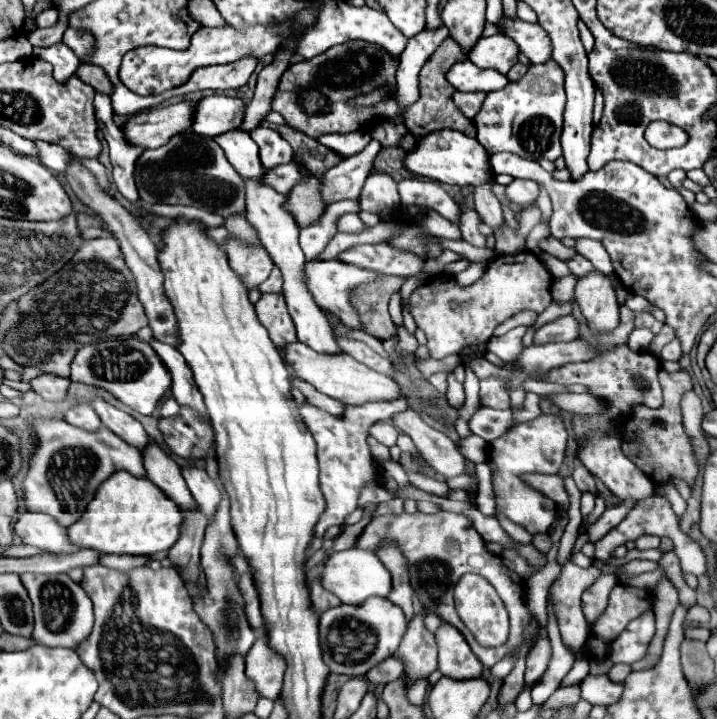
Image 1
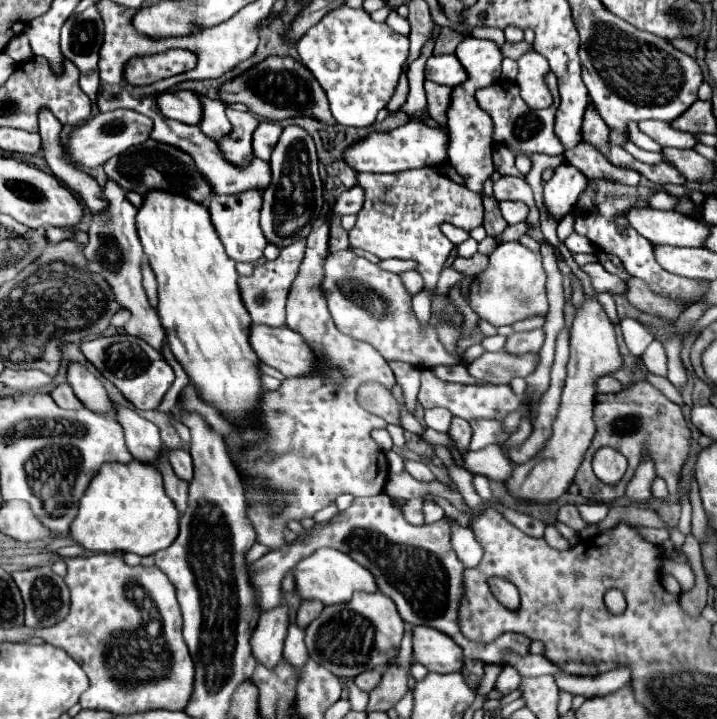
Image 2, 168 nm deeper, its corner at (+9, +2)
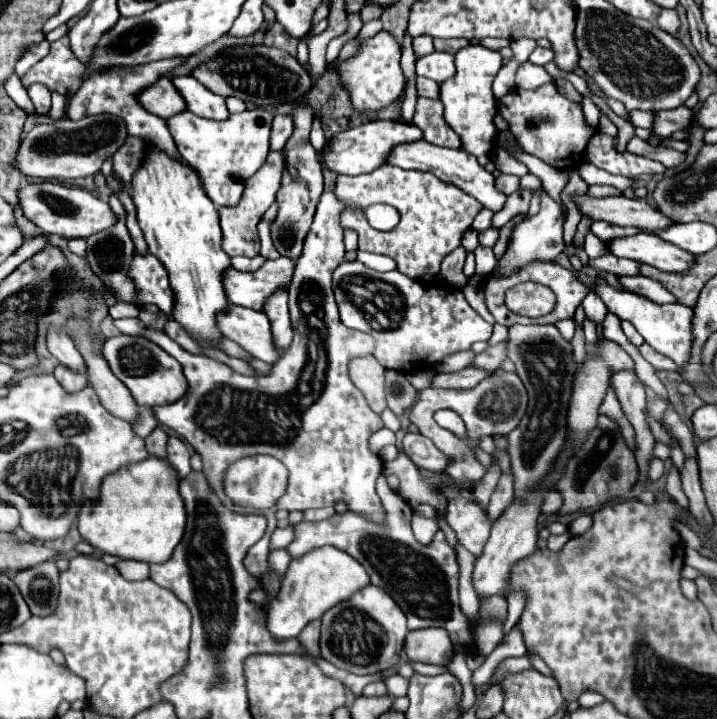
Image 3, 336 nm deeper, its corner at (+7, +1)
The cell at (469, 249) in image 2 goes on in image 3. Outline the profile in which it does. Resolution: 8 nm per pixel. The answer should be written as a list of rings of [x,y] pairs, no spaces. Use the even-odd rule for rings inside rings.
[[[459,247],[457,251],[449,253],[449,255],[443,259],[443,265],[441,265],[441,273],[443,273],[443,277],[447,279],[447,283],[455,285],[457,289],[463,289],[465,283],[467,283],[467,277],[463,275],[465,257],[467,257],[467,251],[465,251],[463,247]]]

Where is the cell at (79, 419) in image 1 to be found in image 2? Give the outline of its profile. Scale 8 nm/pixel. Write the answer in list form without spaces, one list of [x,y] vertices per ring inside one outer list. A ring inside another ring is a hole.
[[[69,382],[59,384],[59,386],[51,392],[51,396],[53,396],[53,400],[55,400],[61,408],[73,410],[73,408],[81,408],[81,406],[83,406],[83,402],[75,396],[75,392],[73,392],[73,388],[71,388]]]

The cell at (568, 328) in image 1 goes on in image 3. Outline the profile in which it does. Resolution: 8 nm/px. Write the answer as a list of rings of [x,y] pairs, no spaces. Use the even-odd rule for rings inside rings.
[[[497,343],[493,347],[487,347],[483,353],[479,353],[475,357],[475,367],[481,367],[481,369],[487,369],[487,371],[497,371],[503,361],[507,359],[507,349],[505,349],[505,343]]]

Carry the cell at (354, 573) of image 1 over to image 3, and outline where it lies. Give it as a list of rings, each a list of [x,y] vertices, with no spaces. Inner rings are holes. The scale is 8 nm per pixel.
[[[337,547],[313,549],[289,563],[289,569],[281,581],[281,589],[267,609],[267,629],[275,641],[293,639],[309,621],[321,619],[327,609],[347,601],[365,585],[369,585],[369,575],[351,555],[339,551]]]

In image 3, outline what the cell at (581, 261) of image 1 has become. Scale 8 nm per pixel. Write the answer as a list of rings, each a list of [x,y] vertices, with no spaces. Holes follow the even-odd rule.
[[[643,275],[637,277],[617,277],[623,289],[631,289],[631,293],[637,293],[641,297],[649,297],[657,303],[675,303],[675,297],[657,281],[651,281]]]

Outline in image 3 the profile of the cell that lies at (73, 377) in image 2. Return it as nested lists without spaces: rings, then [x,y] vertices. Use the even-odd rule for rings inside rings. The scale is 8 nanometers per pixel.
[[[49,331],[47,349],[51,351],[53,357],[57,357],[61,365],[65,365],[67,369],[73,369],[75,373],[85,375],[85,361],[81,361],[81,353],[77,353],[77,347],[65,333]]]

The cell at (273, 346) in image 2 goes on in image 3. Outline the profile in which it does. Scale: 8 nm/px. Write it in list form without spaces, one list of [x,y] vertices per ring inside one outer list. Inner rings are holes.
[[[231,307],[227,313],[217,317],[217,323],[225,337],[239,343],[247,353],[269,365],[275,365],[285,353],[283,349],[277,349],[269,319],[261,311]]]

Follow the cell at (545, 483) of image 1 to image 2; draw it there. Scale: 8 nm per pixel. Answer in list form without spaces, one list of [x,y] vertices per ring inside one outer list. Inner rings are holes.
[[[491,444],[477,452],[463,454],[461,468],[465,468],[471,474],[483,474],[495,482],[505,482],[513,472],[513,466],[509,466],[505,456],[499,452],[497,444]]]

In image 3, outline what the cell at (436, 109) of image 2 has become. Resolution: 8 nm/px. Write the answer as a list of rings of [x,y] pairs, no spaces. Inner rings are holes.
[[[417,77],[417,93],[429,99],[439,99],[439,83],[425,77]]]

